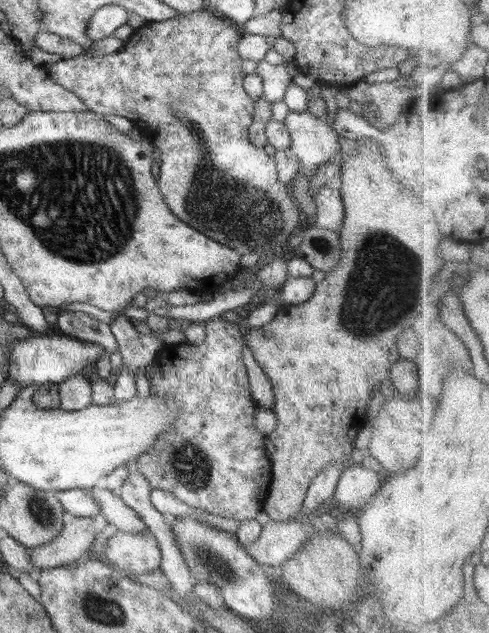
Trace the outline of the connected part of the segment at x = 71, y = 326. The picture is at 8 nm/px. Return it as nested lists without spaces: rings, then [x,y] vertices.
[[[60,311],[56,325],[66,336],[101,345],[108,352],[118,350],[117,339],[111,333],[109,325],[98,321],[90,314],[81,311]]]

